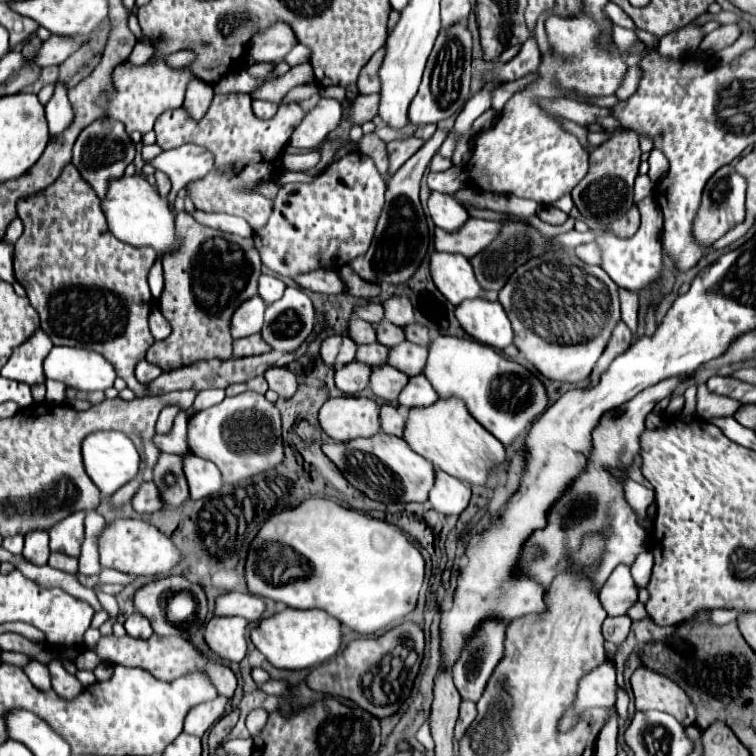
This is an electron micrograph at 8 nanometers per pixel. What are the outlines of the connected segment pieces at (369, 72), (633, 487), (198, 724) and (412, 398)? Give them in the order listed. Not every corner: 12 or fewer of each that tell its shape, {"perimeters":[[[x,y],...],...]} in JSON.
{"perimeters":[[[383,50],[361,70],[359,94],[379,92],[379,70]],[[625,482],[625,498],[647,528],[645,510],[655,502],[655,492],[633,482]],[[225,696],[191,708],[187,734],[203,736],[225,714]],[[423,374],[409,378],[399,404],[425,408],[439,400]]]}

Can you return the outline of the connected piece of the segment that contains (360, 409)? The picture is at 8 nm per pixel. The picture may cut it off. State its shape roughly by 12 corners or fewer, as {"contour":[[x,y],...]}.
{"contour":[[329,398],[321,428],[339,442],[381,432],[379,404]]}

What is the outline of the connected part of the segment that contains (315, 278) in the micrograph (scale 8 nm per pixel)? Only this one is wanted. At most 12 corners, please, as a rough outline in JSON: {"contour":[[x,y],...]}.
{"contour":[[317,268],[293,280],[311,292],[341,294],[337,270]]}

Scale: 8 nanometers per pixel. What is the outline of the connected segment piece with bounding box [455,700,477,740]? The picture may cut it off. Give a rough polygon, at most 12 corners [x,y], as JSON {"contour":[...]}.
{"contour":[[463,700],[455,738],[465,734],[477,716],[475,702]]}

